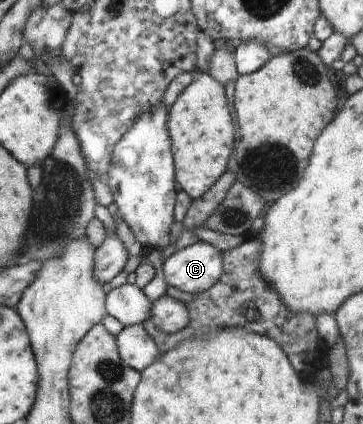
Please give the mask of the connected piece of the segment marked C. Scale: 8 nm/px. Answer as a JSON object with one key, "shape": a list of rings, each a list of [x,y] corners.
{"shape":[[[196,242],[174,252],[163,262],[168,285],[185,293],[198,294],[213,288],[225,272],[222,251],[207,242]]]}

